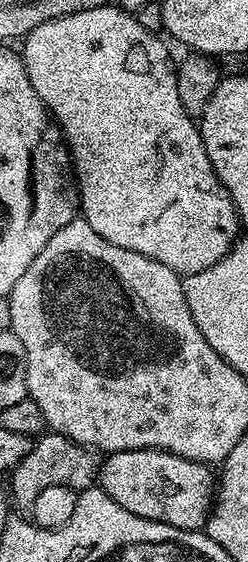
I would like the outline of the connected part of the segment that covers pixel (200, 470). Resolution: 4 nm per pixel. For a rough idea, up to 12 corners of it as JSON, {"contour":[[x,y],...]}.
{"contour":[[112,451],[100,486],[128,513],[201,531],[216,498],[205,463]]}

